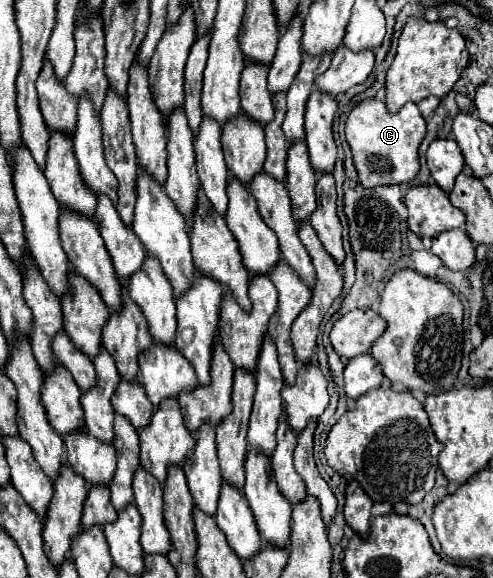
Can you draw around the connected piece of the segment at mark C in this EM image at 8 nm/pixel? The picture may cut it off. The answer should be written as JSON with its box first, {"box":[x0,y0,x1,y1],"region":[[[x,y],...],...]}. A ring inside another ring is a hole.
{"box":[345,100,425,188],"region":[[[363,100],[357,104],[347,122],[345,138],[353,152],[353,162],[357,168],[359,182],[365,188],[407,184],[419,172],[419,144],[425,138],[425,120],[417,104],[407,102],[399,112],[391,114],[381,100]]]}

